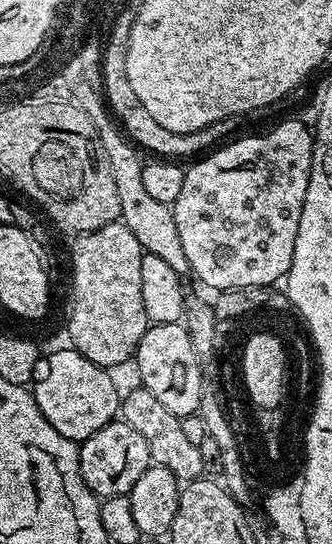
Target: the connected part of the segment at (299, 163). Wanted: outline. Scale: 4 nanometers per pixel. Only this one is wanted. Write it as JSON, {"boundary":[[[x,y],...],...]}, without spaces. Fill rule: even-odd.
{"boundary":[[[282,122],[275,130],[251,138],[235,137],[190,164],[195,166],[185,167],[184,188],[180,188],[180,196],[176,196],[172,207],[176,229],[180,232],[184,256],[188,256],[189,273],[211,286],[211,291],[248,285],[273,286],[281,283],[290,270],[314,155],[311,127],[302,122]]]}

